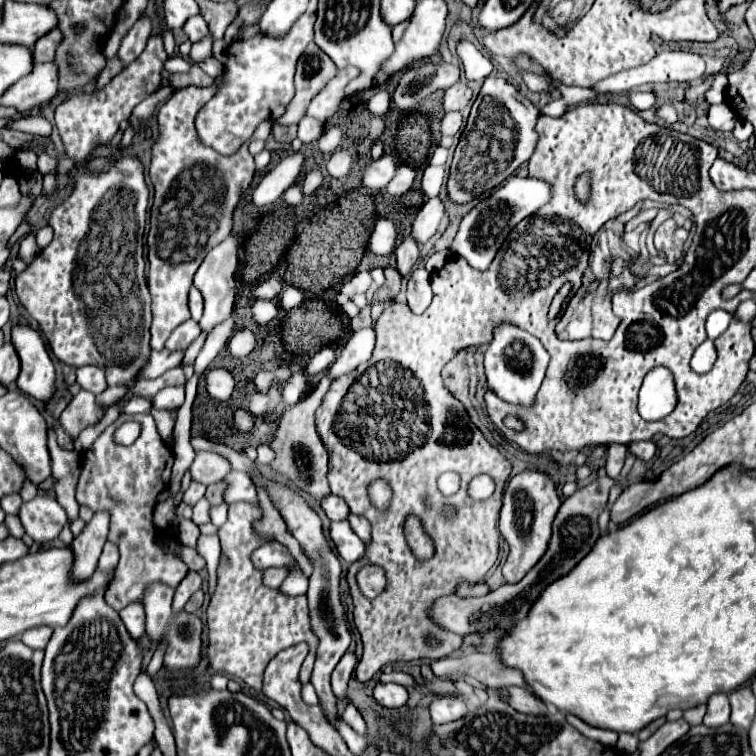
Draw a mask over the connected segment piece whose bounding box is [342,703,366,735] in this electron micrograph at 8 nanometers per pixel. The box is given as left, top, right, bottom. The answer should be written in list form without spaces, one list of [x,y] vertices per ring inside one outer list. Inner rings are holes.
[[[352,703],[346,705],[346,709],[344,709],[344,713],[342,713],[342,719],[344,719],[344,721],[346,721],[346,723],[356,731],[356,733],[366,735],[366,723],[364,723],[360,711],[358,711]]]

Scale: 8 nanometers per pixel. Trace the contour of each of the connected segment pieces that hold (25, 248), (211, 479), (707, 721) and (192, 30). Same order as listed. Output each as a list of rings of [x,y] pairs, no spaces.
[[[30,233],[30,235],[26,235],[22,241],[20,241],[20,251],[18,251],[18,255],[26,261],[26,263],[30,263],[34,257],[36,257],[36,253],[38,253],[40,249],[38,249],[38,245],[36,245],[36,239],[34,239],[34,235]]]
[[[196,453],[196,459],[192,463],[192,479],[204,485],[220,483],[226,479],[226,475],[232,471],[232,465],[218,453]]]
[[[714,693],[708,699],[708,711],[704,715],[704,725],[706,727],[720,727],[728,723],[730,717],[730,703],[726,693]]]
[[[194,15],[190,17],[190,21],[186,21],[186,25],[182,27],[182,31],[188,35],[190,41],[200,41],[204,35],[210,35],[206,21],[202,19],[202,15]]]

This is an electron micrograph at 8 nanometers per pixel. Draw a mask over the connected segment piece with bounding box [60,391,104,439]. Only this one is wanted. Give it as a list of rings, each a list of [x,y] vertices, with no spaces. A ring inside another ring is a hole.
[[[80,391],[70,405],[66,407],[66,411],[60,415],[60,423],[66,429],[66,433],[76,439],[80,435],[82,429],[98,423],[102,419],[102,411],[96,407],[94,403],[94,395],[88,391]]]

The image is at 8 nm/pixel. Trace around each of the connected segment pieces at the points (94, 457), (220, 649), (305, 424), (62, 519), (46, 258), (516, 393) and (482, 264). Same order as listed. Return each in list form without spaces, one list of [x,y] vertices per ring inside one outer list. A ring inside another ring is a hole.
[[[122,413],[110,427],[104,429],[104,433],[92,443],[92,447],[82,457],[76,499],[80,505],[90,507],[94,513],[98,511],[110,513],[108,541],[114,543],[120,551],[120,561],[114,571],[114,581],[110,581],[104,595],[108,605],[116,611],[120,611],[132,601],[142,601],[148,583],[162,581],[176,589],[188,573],[188,567],[176,555],[162,551],[156,539],[158,529],[152,523],[156,497],[158,493],[168,489],[172,463],[174,463],[174,453],[158,435],[156,423],[148,413],[140,413],[140,415]],[[130,419],[142,425],[140,437],[130,447],[116,445],[112,439],[114,431],[124,421]]]
[[[248,503],[230,505],[228,521],[218,529],[222,549],[228,555],[228,565],[218,567],[218,587],[210,599],[206,611],[208,627],[208,661],[216,673],[228,673],[256,691],[262,691],[262,673],[268,661],[282,649],[306,641],[310,651],[300,669],[300,681],[308,683],[314,667],[318,639],[310,631],[308,601],[304,595],[288,597],[278,589],[268,589],[262,585],[262,571],[254,569],[250,553],[264,543],[254,533],[252,523],[262,519],[262,509],[254,509]]]
[[[322,377],[320,383],[316,385],[316,389],[304,397],[302,401],[298,401],[294,407],[286,409],[280,425],[276,429],[276,437],[270,443],[270,447],[276,451],[276,459],[272,461],[272,469],[286,475],[300,491],[310,493],[314,499],[320,501],[320,497],[330,495],[330,487],[326,481],[326,471],[328,471],[328,453],[320,441],[320,435],[316,431],[316,423],[314,423],[314,413],[320,407],[326,391],[330,387],[330,379]]]
[[[38,493],[32,501],[22,503],[18,517],[26,533],[40,543],[54,541],[68,523],[62,505],[48,493]]]
[[[120,155],[112,165],[108,165],[100,173],[78,175],[72,195],[68,199],[64,199],[50,215],[50,227],[54,229],[54,237],[52,237],[50,245],[38,253],[38,257],[26,267],[26,271],[16,275],[16,295],[18,295],[20,303],[24,305],[24,309],[30,313],[30,317],[38,321],[44,337],[50,343],[52,353],[70,367],[84,367],[84,365],[94,365],[94,363],[104,365],[108,385],[122,385],[122,383],[130,381],[134,375],[138,375],[138,371],[142,369],[142,365],[146,363],[146,357],[150,353],[150,331],[148,329],[150,329],[152,313],[150,313],[150,293],[148,293],[148,285],[146,285],[146,277],[144,277],[144,259],[142,259],[146,207],[148,207],[148,187],[144,183],[144,169],[142,169],[142,163],[134,155]]]
[[[500,321],[494,327],[494,337],[488,343],[488,349],[484,353],[484,369],[488,377],[488,387],[504,401],[516,403],[516,405],[532,405],[534,395],[544,379],[546,367],[548,367],[550,355],[542,347],[542,343],[530,335],[528,331],[510,325],[508,321]]]
[[[512,175],[508,177],[496,191],[494,195],[490,195],[488,199],[482,199],[472,211],[468,211],[468,215],[462,219],[460,229],[456,233],[456,239],[452,243],[452,251],[458,257],[464,257],[474,269],[478,271],[486,271],[496,255],[496,251],[500,249],[500,245],[504,243],[506,235],[524,219],[530,217],[532,213],[536,213],[544,203],[548,203],[552,195],[552,189],[546,181],[538,181],[538,179],[530,179],[530,177],[520,177],[520,175]]]

